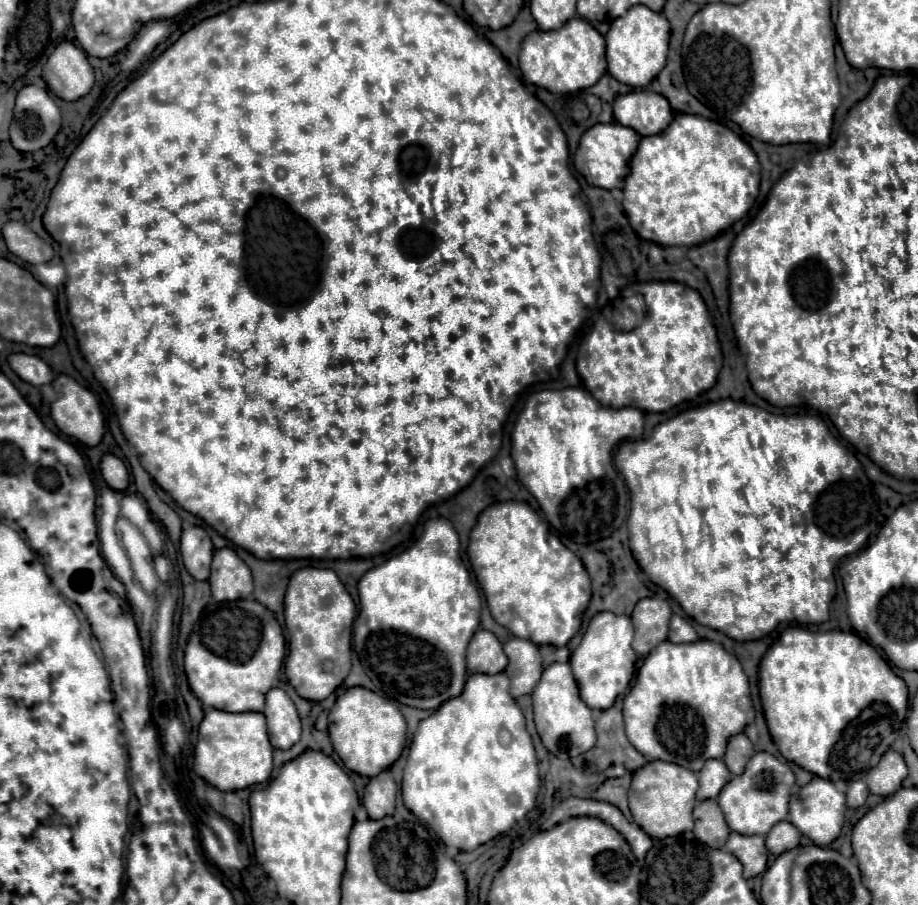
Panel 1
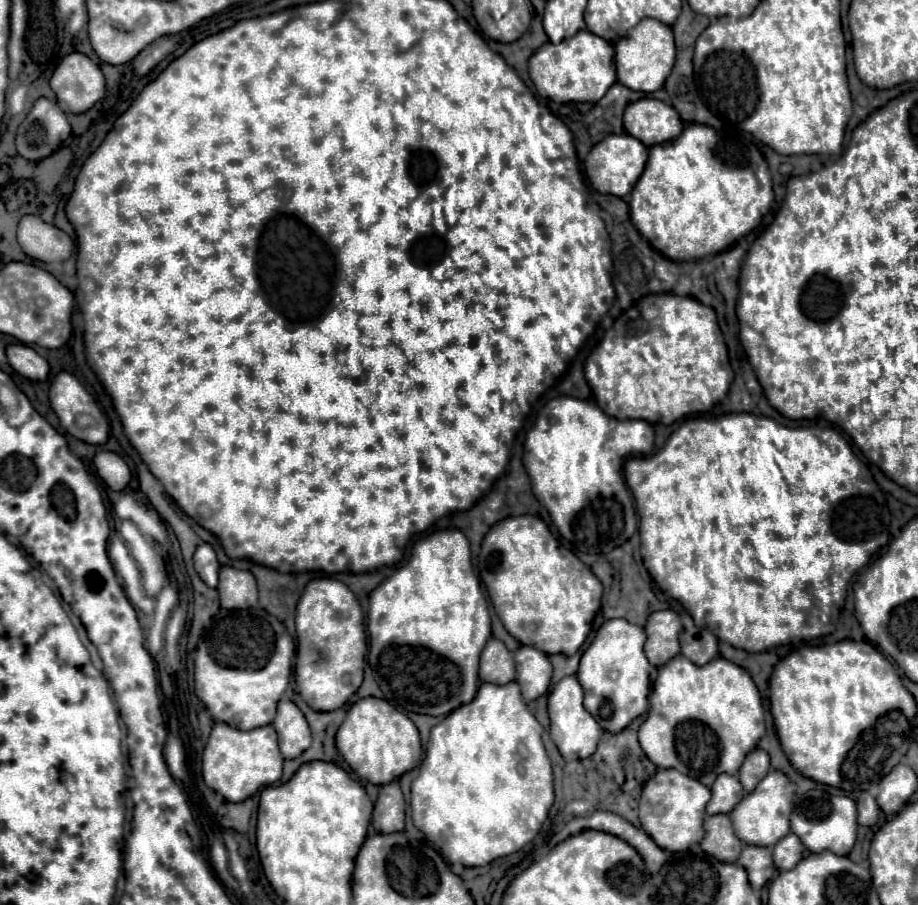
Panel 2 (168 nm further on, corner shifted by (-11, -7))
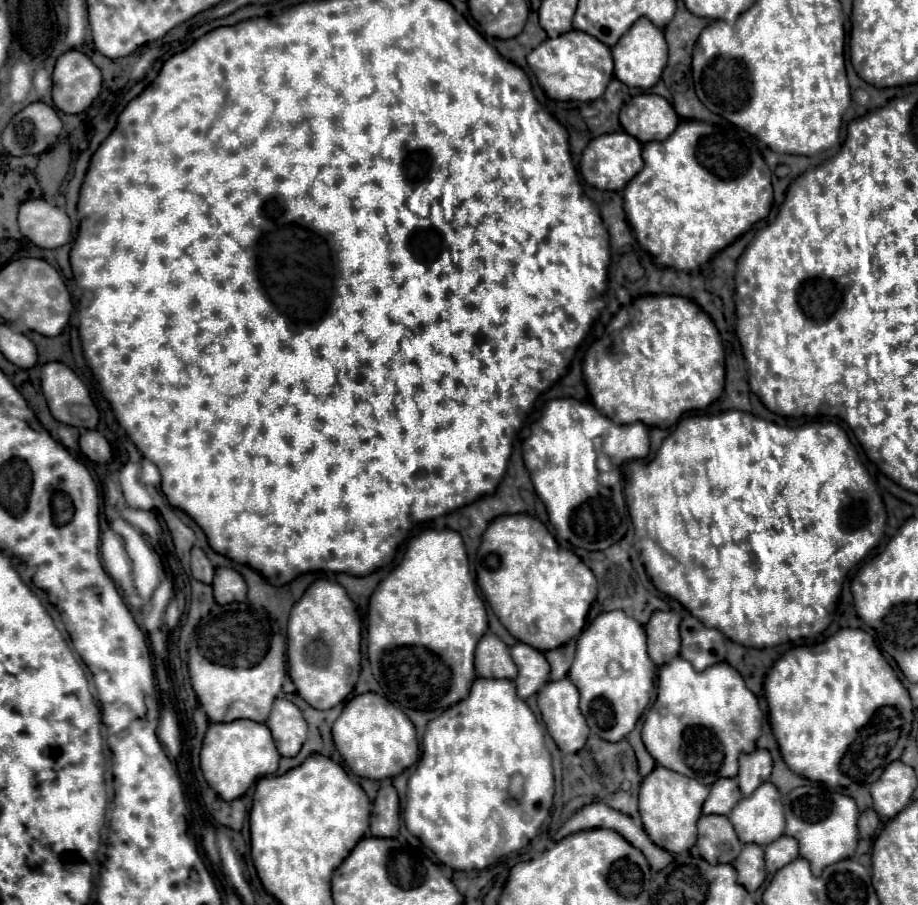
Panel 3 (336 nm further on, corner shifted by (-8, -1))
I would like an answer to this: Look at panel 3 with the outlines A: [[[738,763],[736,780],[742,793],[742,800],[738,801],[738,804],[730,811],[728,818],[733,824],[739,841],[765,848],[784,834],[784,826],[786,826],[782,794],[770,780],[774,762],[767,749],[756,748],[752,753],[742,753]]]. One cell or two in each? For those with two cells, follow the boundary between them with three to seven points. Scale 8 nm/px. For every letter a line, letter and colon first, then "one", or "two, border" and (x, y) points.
A: two, border (769, 780), (767, 779), (762, 782), (749, 795), (742, 796)

